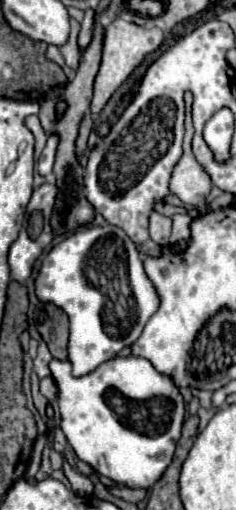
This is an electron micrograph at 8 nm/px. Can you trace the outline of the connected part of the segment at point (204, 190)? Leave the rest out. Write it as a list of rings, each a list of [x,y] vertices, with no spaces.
[[[187,137],[185,141],[185,153],[175,167],[175,173],[171,177],[171,193],[177,195],[183,203],[189,205],[201,205],[205,197],[209,195],[213,183],[207,171],[197,163],[193,151],[191,151],[191,141]]]

